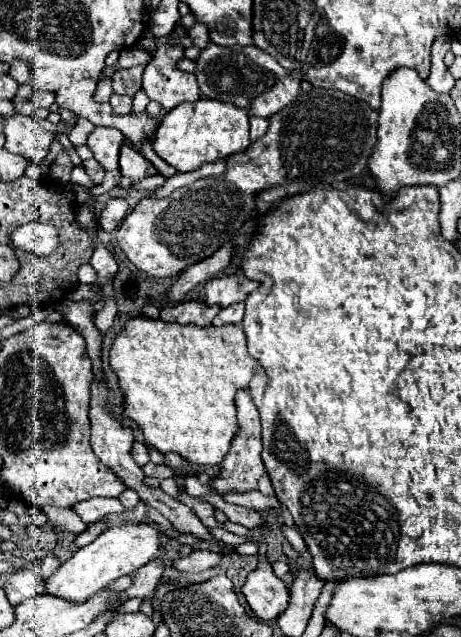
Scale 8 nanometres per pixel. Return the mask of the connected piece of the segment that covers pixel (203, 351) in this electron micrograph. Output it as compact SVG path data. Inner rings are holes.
M135 317L131 319L125 329L115 337L115 343L111 347L111 367L113 371L117 373L119 377L119 387L123 389L125 393L125 417L137 421L137 425L143 429L143 435L145 435L145 441L153 447L157 447L161 453L179 453L183 455L187 461L195 463L195 465L203 465L203 467L219 467L231 447L231 441L235 439L237 435L237 429L239 429L239 421L237 421L237 405L235 405L235 395L237 391L243 391L249 387L249 381L253 375L257 373L263 373L261 365L247 353L247 347L245 347L245 335L243 335L243 329L239 325L235 327L195 327L195 325L173 325L173 323L165 323L165 321L153 321L153 319L147 319L147 317Z

